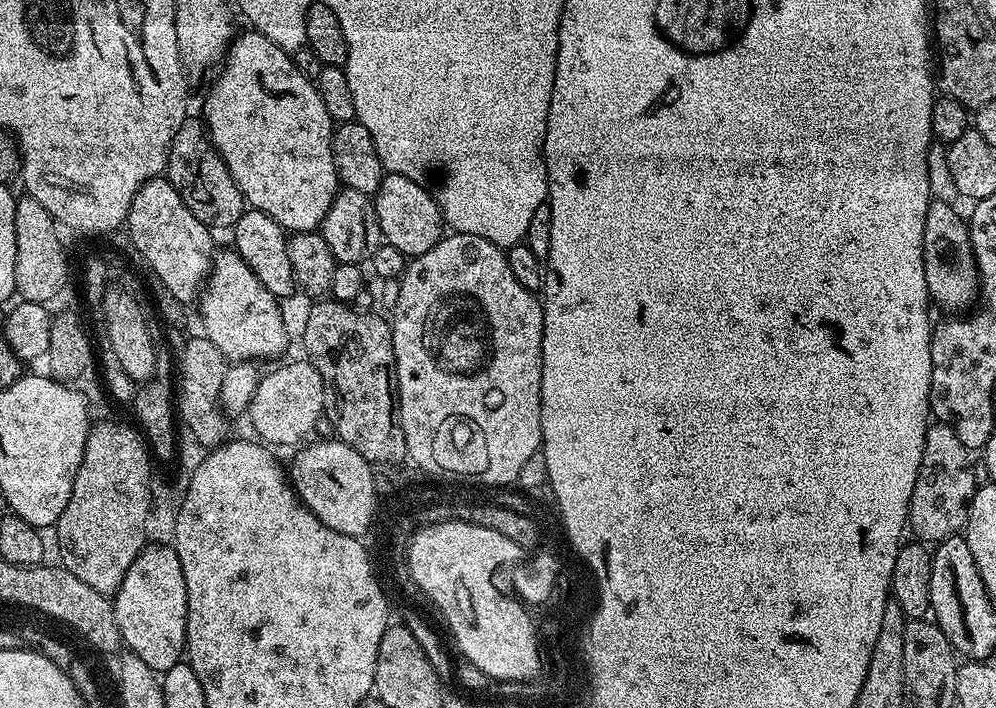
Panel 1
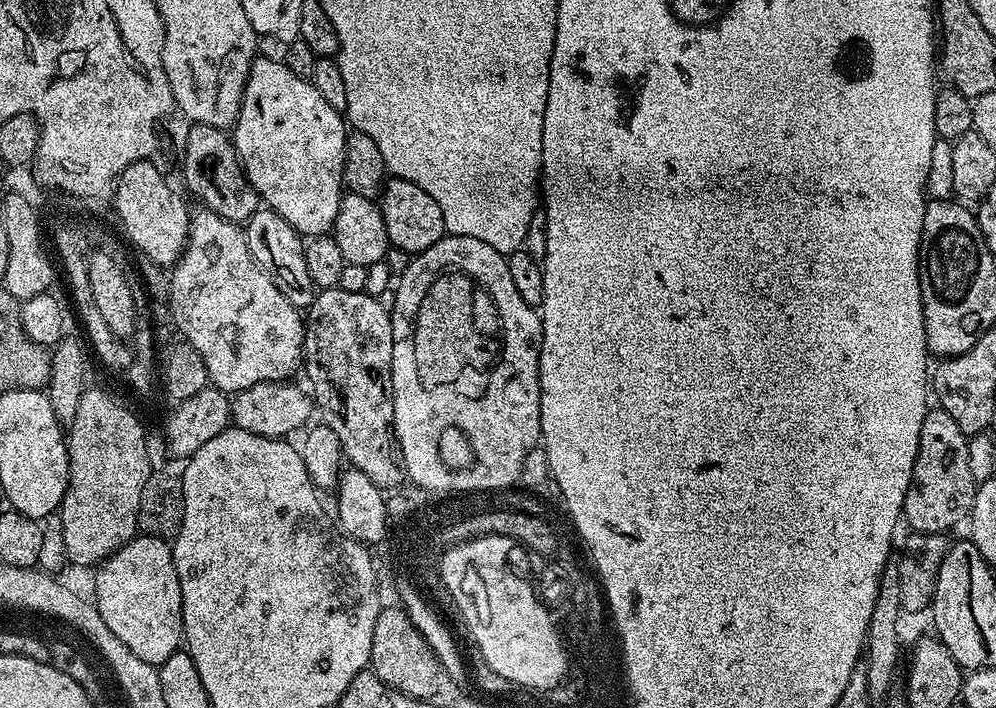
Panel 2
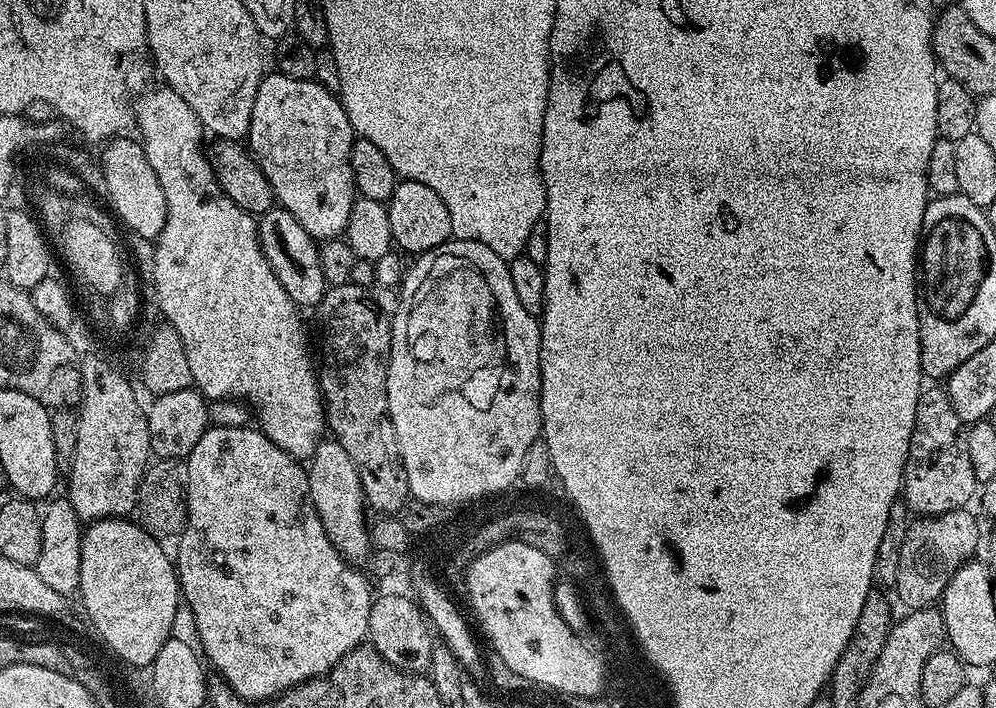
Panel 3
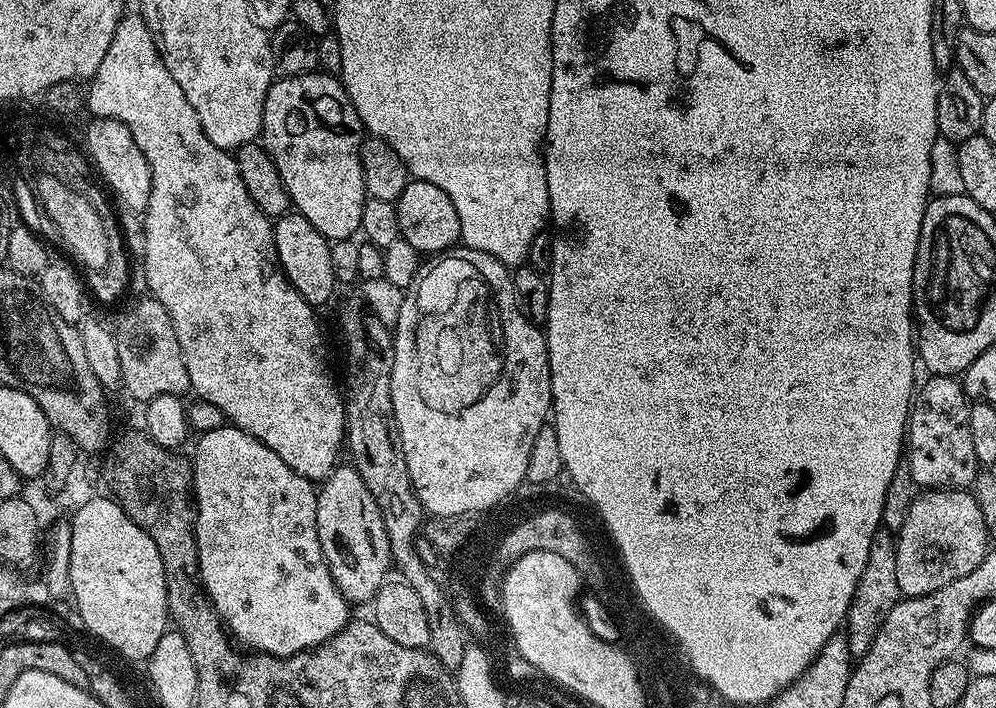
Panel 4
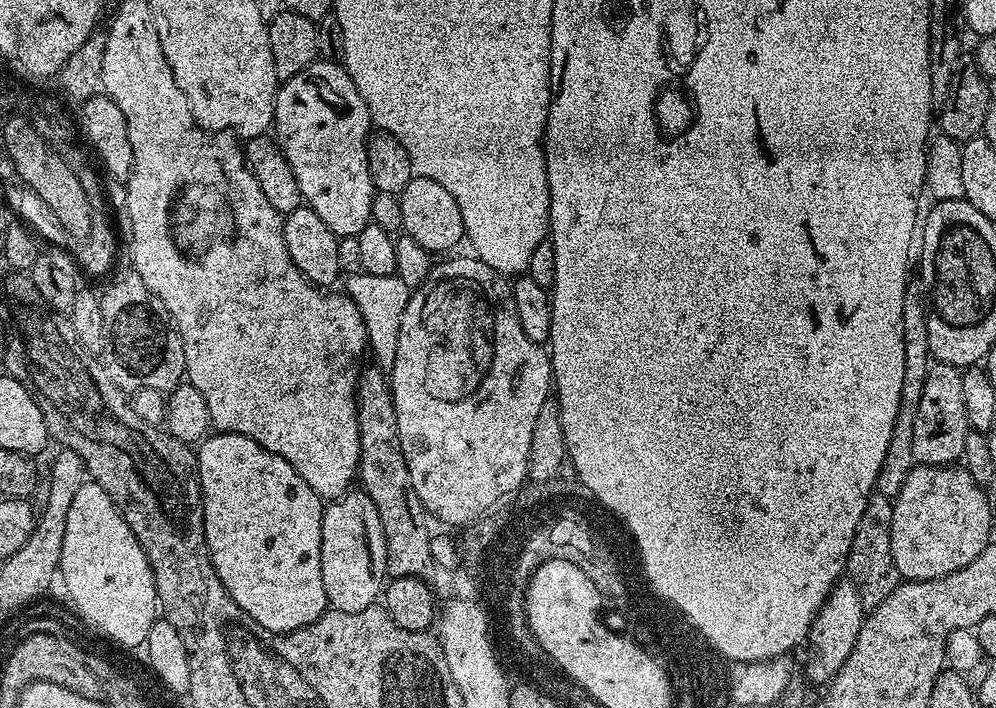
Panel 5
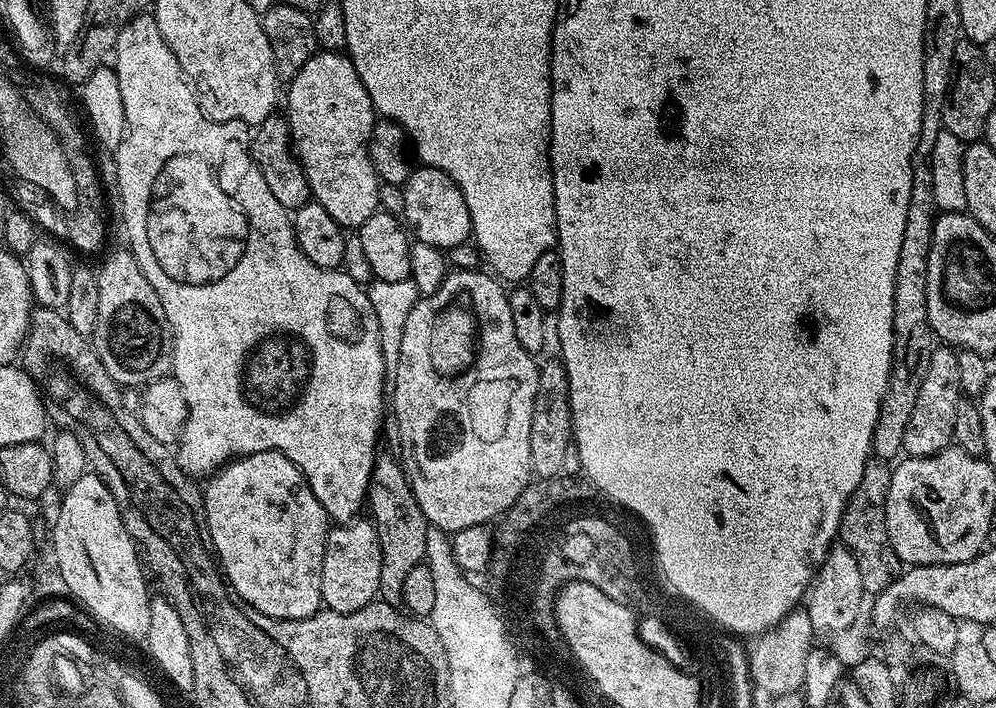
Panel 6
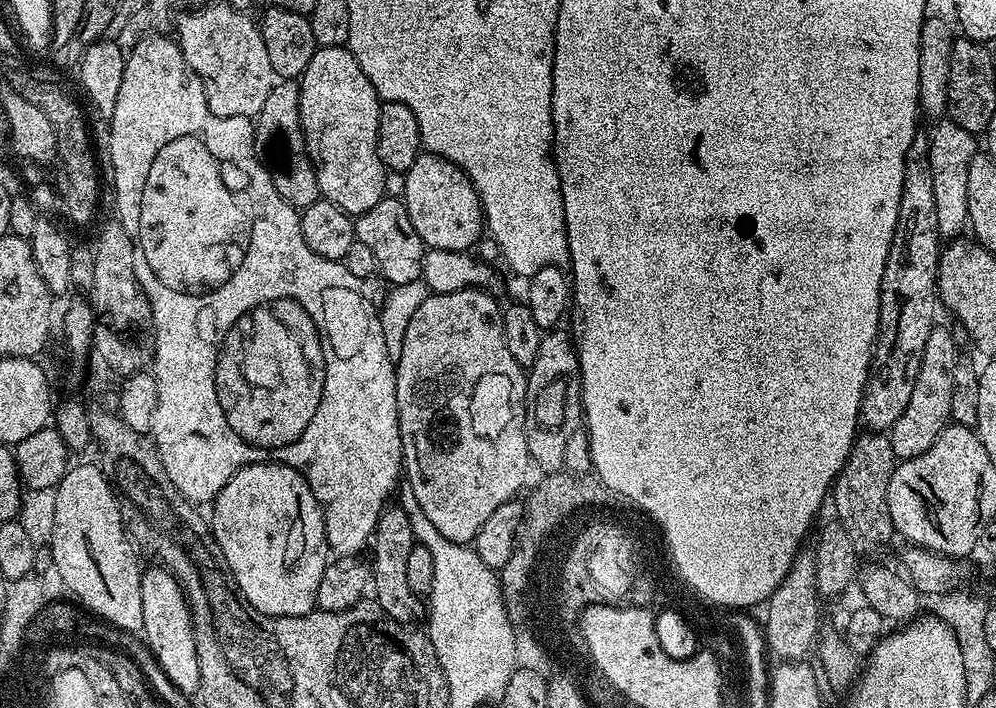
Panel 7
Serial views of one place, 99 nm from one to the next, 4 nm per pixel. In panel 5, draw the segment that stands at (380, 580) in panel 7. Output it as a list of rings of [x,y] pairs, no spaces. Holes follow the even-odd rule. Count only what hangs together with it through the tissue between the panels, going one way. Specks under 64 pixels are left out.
[[[371,366],[359,373],[356,385],[356,417],[358,418],[358,430],[360,431],[360,467],[358,480],[362,485],[362,491],[374,502],[378,510],[378,518],[382,518],[382,530],[386,534],[386,566],[388,576],[419,576],[431,577],[431,572],[437,571],[434,558],[430,554],[430,542],[433,533],[428,532],[430,517],[425,512],[414,486],[410,482],[410,470],[406,466],[406,458],[402,454],[402,442],[398,438],[398,418],[394,410],[394,398],[386,372],[377,366]]]

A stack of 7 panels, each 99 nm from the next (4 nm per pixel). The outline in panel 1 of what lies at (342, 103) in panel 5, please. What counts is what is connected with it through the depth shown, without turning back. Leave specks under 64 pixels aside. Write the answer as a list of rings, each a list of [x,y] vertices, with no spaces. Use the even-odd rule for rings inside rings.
[[[241,31],[228,45],[220,77],[204,100],[202,119],[216,152],[226,162],[234,182],[238,182],[238,190],[242,190],[251,207],[270,214],[289,233],[317,231],[341,187],[332,157],[334,122],[326,114],[326,106],[322,106],[315,83],[298,70],[295,59],[261,32],[247,31]]]

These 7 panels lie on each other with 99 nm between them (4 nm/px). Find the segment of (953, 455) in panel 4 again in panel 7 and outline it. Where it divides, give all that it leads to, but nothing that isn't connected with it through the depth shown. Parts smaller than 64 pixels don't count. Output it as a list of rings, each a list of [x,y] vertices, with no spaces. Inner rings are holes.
[[[934,326],[930,330],[930,338],[926,338],[926,350],[922,350],[922,362],[918,370],[918,378],[914,382],[914,394],[910,394],[910,402],[906,402],[906,410],[902,410],[902,418],[894,422],[890,429],[892,449],[897,461],[918,458],[930,446],[934,446],[934,438],[950,420],[950,394],[954,390],[954,370],[962,363],[962,352],[954,346],[951,330],[948,326]]]

